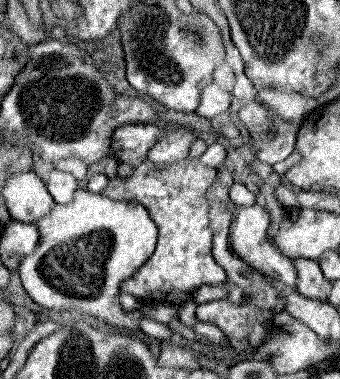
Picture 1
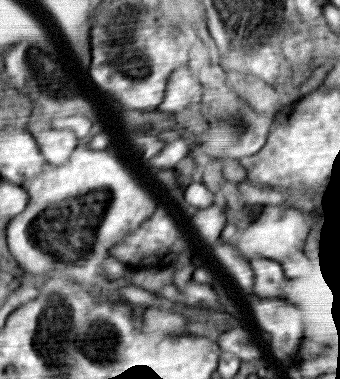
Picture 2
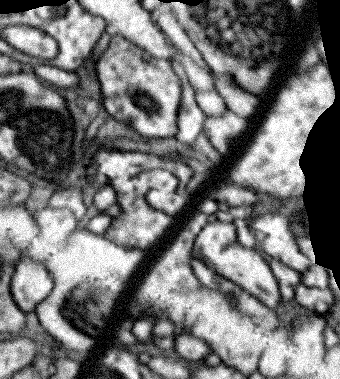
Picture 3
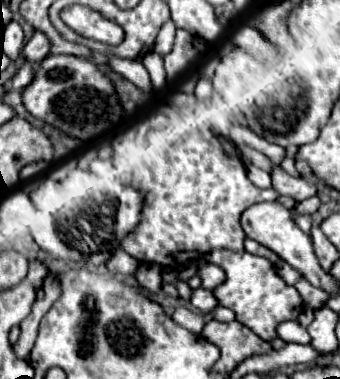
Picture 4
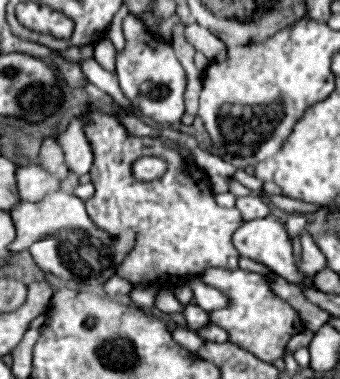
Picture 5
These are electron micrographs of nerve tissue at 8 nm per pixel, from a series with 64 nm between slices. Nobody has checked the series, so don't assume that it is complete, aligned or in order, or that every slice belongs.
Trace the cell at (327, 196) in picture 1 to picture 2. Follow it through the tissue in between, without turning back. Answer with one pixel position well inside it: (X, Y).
(269, 197)

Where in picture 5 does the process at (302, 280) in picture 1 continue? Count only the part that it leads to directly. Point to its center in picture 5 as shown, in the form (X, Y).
(313, 261)

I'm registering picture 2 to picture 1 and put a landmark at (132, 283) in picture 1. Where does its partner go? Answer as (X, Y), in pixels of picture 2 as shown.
(123, 249)

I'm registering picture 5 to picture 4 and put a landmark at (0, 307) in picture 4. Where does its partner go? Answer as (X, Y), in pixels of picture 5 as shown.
(0, 333)

